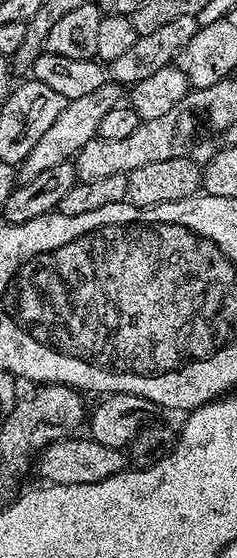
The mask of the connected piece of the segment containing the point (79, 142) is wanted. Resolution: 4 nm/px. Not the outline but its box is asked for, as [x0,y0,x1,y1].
[17,82,121,183]

